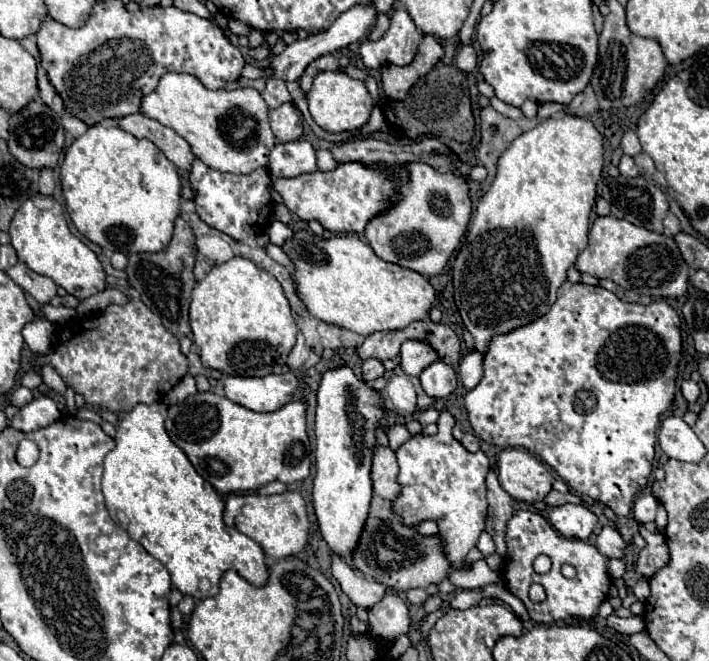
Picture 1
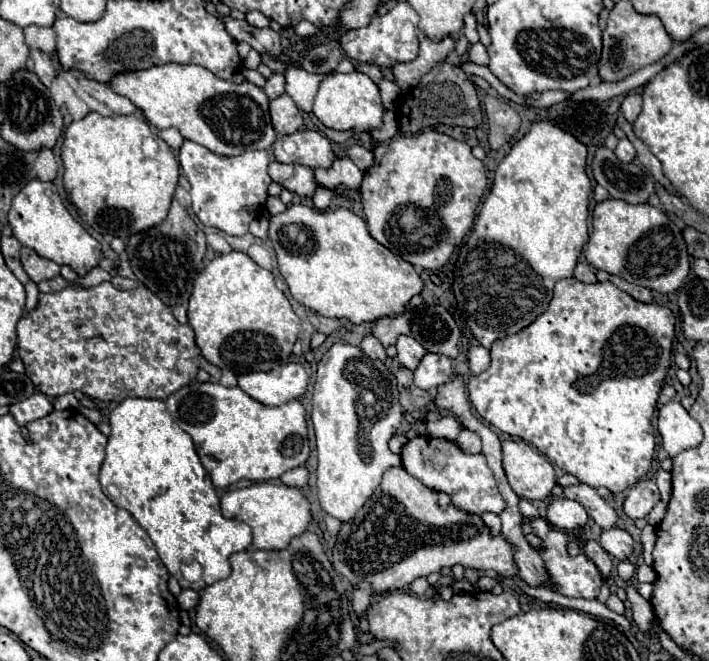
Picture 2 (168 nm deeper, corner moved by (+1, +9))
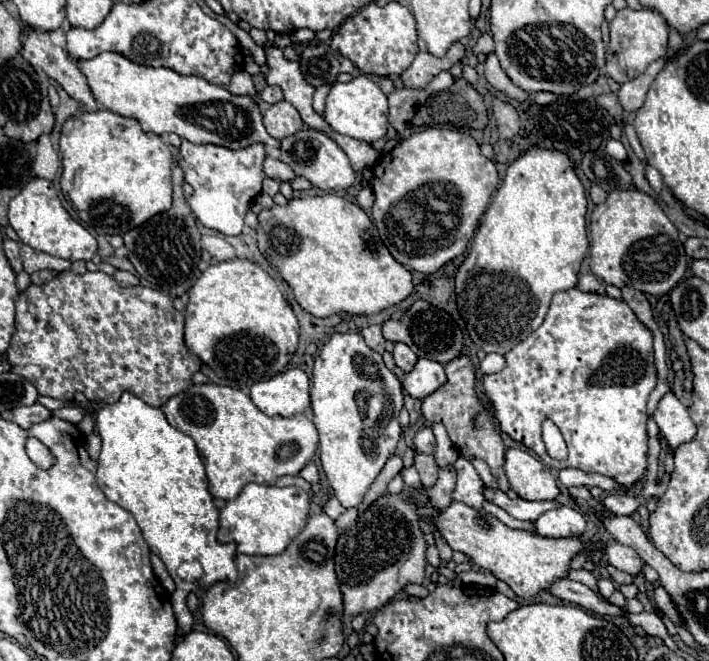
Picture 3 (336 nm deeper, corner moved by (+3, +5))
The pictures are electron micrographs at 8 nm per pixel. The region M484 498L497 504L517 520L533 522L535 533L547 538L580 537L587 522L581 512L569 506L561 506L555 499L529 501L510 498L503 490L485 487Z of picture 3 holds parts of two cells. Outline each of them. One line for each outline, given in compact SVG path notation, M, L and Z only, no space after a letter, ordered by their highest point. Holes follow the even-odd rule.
M485 487L484 498L493 504L497 504L510 516L517 520L533 522L537 520L541 514L548 510L560 507L561 505L554 500L546 501L529 501L523 498L510 498L503 490Z
M560 506L541 514L534 521L535 533L547 538L580 537L587 524L581 512L569 506Z

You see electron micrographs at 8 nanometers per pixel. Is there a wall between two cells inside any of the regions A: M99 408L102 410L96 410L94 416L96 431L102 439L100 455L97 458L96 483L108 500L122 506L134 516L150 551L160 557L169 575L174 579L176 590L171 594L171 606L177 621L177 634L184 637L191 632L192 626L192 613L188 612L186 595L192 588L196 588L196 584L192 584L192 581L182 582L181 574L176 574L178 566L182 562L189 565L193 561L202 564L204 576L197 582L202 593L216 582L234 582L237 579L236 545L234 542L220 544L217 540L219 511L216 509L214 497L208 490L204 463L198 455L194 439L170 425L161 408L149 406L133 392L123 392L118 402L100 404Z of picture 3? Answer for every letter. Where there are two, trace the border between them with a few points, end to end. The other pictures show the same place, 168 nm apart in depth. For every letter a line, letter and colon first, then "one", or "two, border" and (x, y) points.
A: one

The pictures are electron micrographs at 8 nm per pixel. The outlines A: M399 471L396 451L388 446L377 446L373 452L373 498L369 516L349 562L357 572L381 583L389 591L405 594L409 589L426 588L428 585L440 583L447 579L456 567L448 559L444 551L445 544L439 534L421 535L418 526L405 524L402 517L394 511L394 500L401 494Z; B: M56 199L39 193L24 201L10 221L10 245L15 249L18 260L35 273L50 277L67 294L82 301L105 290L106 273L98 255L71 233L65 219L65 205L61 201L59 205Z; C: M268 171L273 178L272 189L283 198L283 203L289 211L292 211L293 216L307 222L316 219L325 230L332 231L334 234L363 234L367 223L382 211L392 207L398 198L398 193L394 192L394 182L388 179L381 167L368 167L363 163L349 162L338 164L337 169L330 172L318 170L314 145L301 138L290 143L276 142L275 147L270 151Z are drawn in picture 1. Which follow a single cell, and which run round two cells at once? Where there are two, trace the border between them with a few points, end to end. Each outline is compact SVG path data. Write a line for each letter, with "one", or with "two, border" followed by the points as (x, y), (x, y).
A: one
B: one
C: two, border (317, 170), (296, 176), (275, 177), (273, 179)

